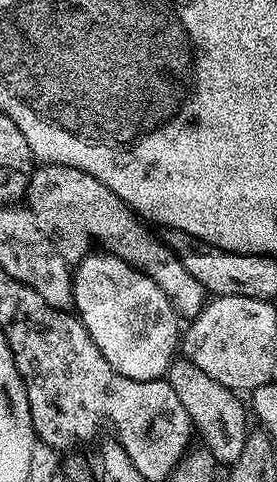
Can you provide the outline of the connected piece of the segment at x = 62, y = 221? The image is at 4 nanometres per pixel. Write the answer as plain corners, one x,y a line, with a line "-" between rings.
39,164
27,184
25,204
37,226
52,239
58,253
69,265
78,264
88,255
87,239
96,240
102,251
111,252
153,278
153,282
165,290
180,317
194,318
203,309
205,291
201,282
186,272
173,250
158,235
155,237
147,229
150,227
140,219
135,209
113,194
113,190
97,182
93,174
85,174
85,170
73,166

